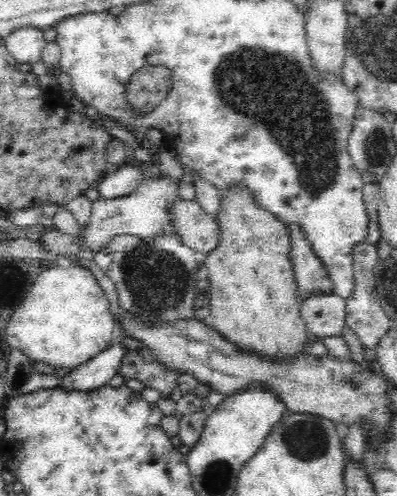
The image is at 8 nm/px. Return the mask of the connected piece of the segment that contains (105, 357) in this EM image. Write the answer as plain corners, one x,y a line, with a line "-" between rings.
117,337
105,349
98,351
89,361
78,365
66,377
61,387
66,390
92,390
107,386
110,379
119,373
127,347

